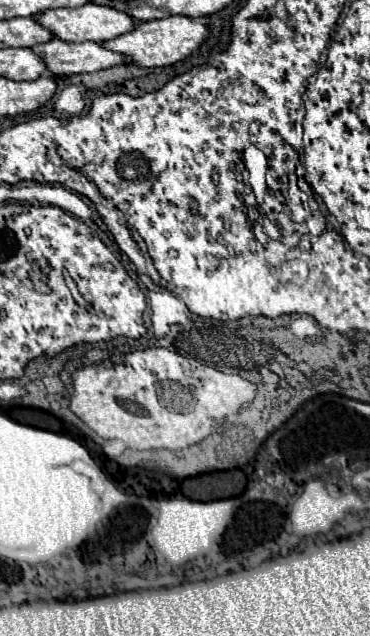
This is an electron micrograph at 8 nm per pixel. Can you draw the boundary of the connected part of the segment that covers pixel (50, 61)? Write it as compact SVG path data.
M53 38L51 42L37 44L31 50L39 54L45 60L47 68L57 76L99 72L127 62L127 56L121 56L119 52L111 52L97 42L75 44Z

